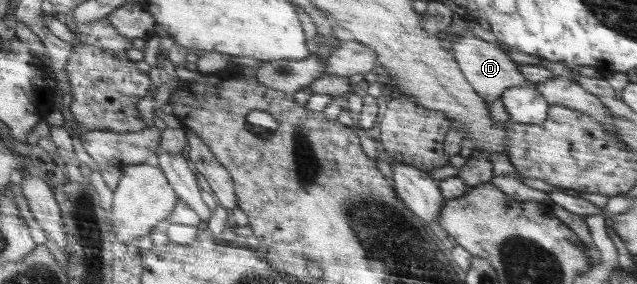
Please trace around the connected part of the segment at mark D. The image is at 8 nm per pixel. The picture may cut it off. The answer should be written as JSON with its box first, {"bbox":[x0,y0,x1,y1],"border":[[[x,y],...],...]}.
{"bbox":[447,32,537,103],"border":[[[472,32],[459,34],[454,41],[451,39],[447,43],[451,45],[452,52],[457,55],[458,61],[461,61],[461,71],[464,71],[465,77],[469,77],[469,83],[477,89],[477,93],[481,93],[484,99],[489,100],[489,103],[501,98],[505,89],[517,86],[531,86],[537,89],[537,83],[525,79],[518,73],[518,64],[513,62],[505,51],[497,48],[495,44],[475,37]]]}

